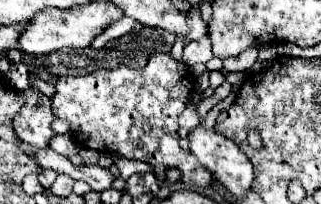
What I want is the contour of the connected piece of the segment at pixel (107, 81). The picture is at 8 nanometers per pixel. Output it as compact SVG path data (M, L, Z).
M154 54L154 58L150 58L148 64L140 70L130 70L126 66L120 66L116 70L96 70L82 78L60 76L56 82L56 94L52 96L52 110L58 118L66 118L70 122L76 142L82 146L88 146L100 152L120 154L130 160L148 162L154 166L160 182L164 182L164 170L170 166L176 166L182 170L184 184L208 186L212 180L212 174L208 170L202 170L194 154L182 150L178 144L178 116L186 108L192 88L194 88L192 74L190 74L190 68L184 66L184 62L176 62L170 54Z

